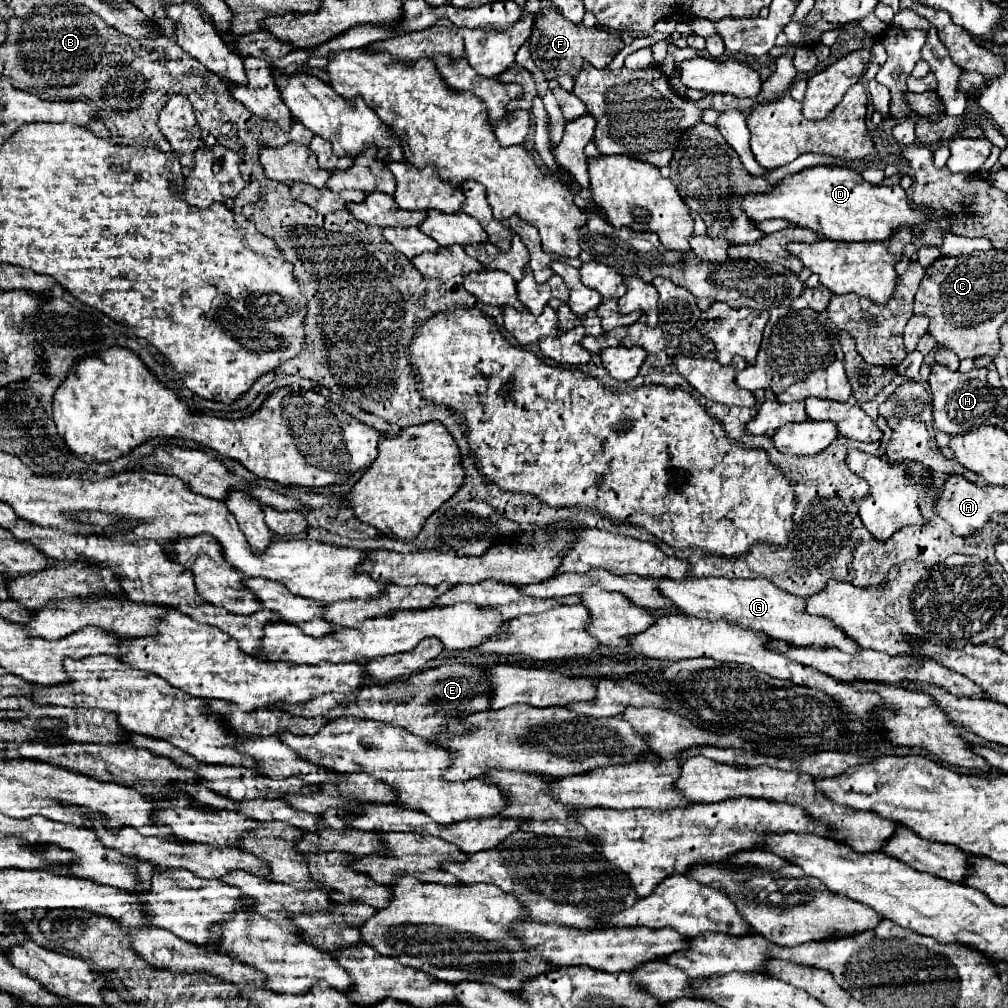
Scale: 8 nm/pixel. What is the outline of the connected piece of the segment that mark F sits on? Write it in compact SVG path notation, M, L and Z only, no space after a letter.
M547 6L537 14L537 22L533 26L529 42L531 42L531 56L539 70L543 70L545 74L555 72L555 76L567 74L571 78L579 74L583 62L593 64L595 68L605 68L613 60L613 56L625 46L619 34L609 34L601 28L585 28L573 24L553 6Z

